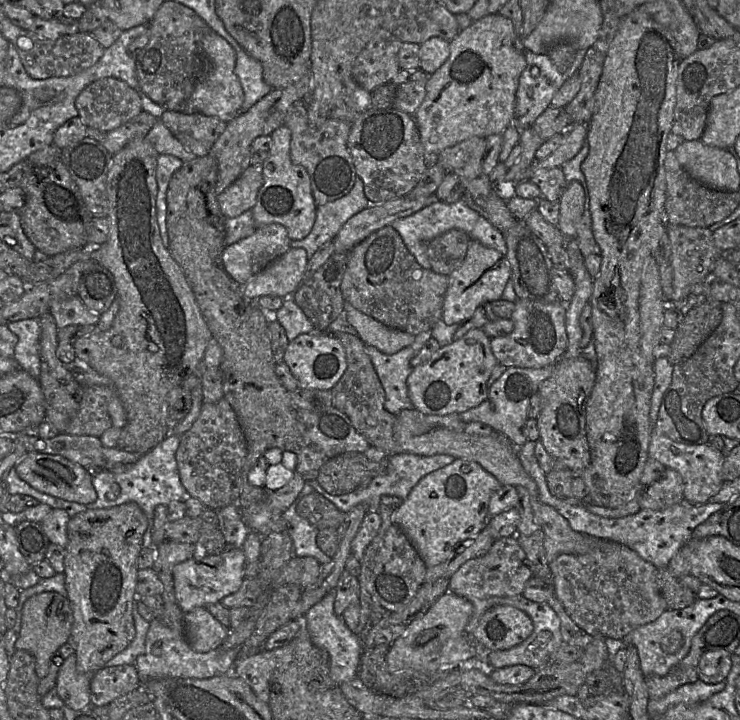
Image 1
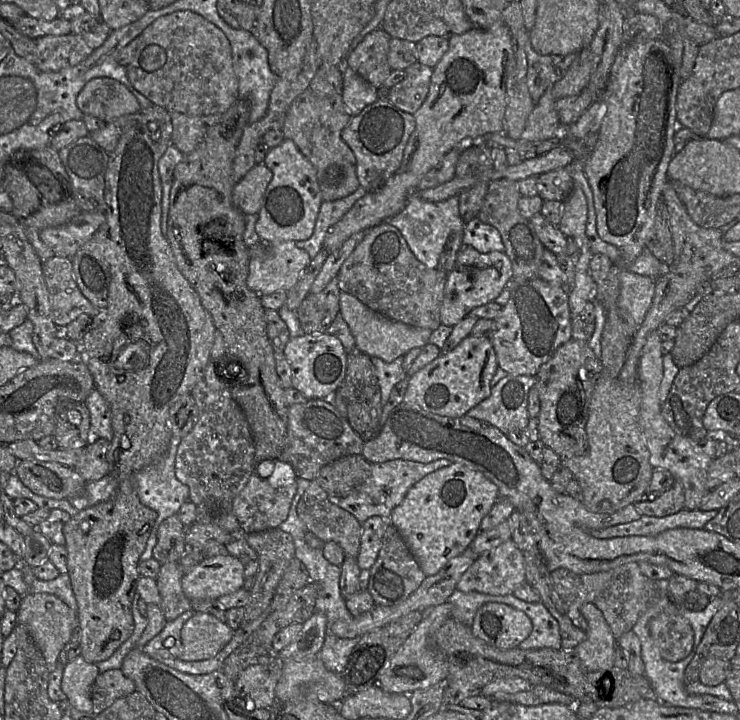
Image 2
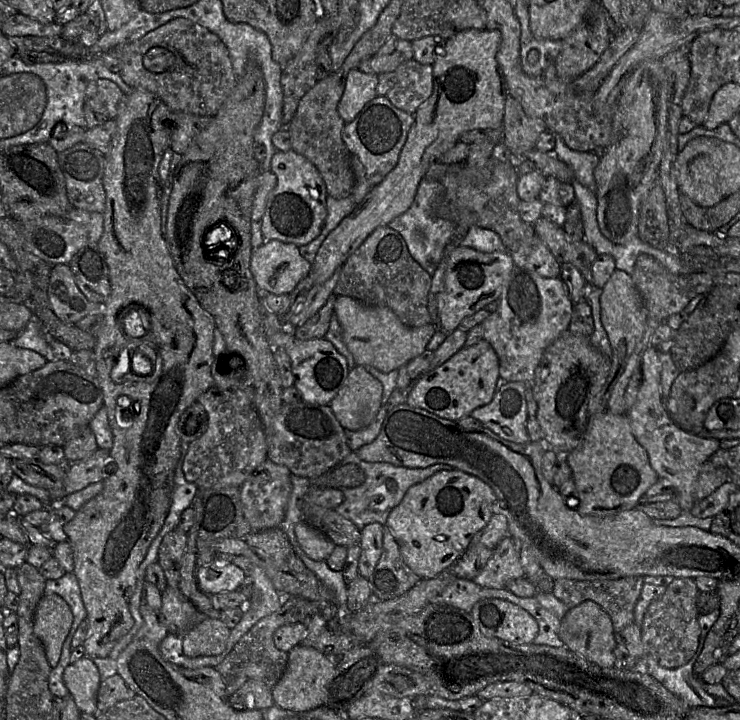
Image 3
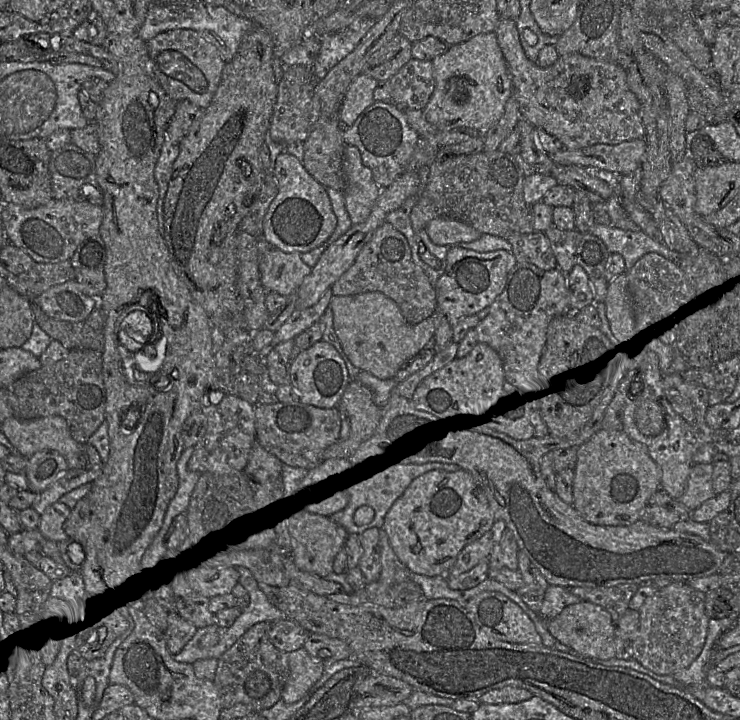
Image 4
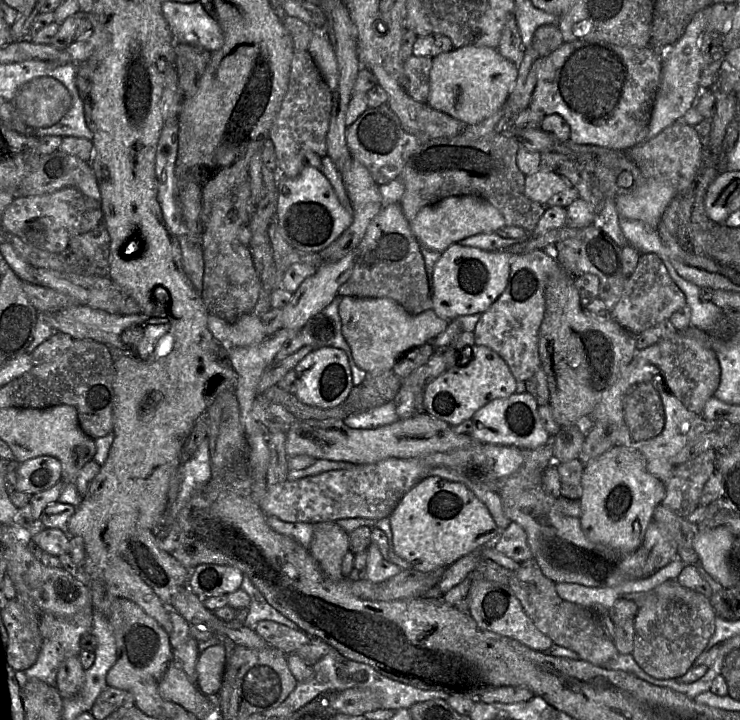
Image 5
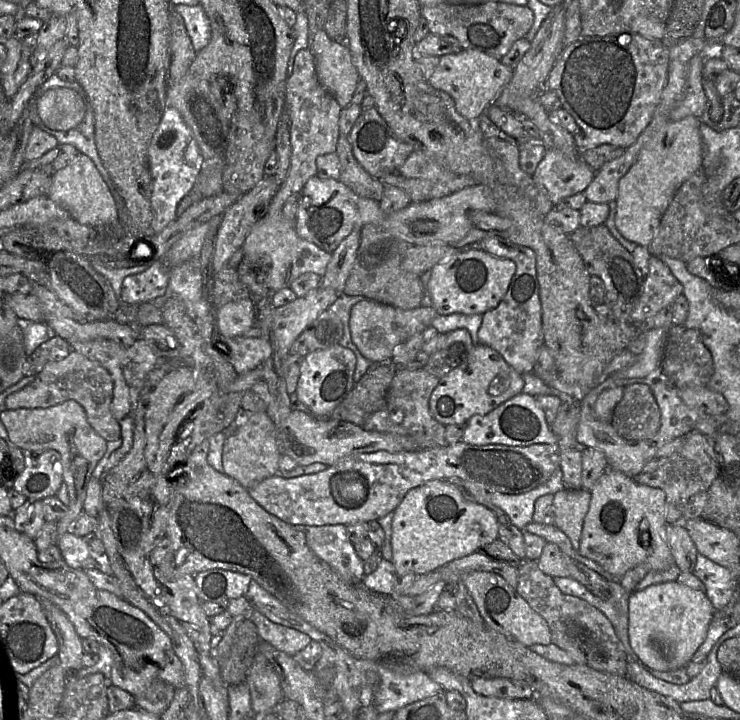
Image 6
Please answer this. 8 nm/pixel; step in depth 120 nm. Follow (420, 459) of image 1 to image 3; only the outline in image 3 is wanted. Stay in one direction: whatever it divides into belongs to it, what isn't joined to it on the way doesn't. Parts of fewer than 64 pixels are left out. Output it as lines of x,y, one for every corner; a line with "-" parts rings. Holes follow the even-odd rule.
353,451
340,464
349,463
358,465
364,471
365,481
358,487
339,488
343,492
344,500
335,508
335,511
352,521
361,531
366,525
372,523
380,523
385,526
390,511
401,502
411,486
422,482
437,471
453,469
448,464
434,464
425,468
406,468
386,462
366,462
359,459

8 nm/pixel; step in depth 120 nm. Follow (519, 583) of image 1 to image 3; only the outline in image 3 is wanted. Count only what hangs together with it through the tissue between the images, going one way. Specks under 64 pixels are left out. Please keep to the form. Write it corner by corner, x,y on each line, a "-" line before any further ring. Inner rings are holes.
510,535
505,536
493,551
484,569
474,578
474,583
485,588
504,589
509,581
524,577
524,571

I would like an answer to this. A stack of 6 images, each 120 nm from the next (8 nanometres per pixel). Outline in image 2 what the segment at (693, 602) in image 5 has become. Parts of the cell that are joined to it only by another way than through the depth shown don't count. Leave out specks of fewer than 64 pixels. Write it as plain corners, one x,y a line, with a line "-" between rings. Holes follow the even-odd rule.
672,574
668,581
669,602
662,612
649,622
649,631
661,657
670,662
684,659
693,649
694,632
681,614
685,595
697,590
698,581

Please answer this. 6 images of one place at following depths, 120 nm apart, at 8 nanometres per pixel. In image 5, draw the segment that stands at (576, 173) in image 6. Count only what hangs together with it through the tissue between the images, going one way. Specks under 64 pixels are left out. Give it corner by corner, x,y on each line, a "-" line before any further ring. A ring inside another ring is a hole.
540,168
535,173
525,175
526,196
542,205
547,205
552,196
570,186
570,183
554,170

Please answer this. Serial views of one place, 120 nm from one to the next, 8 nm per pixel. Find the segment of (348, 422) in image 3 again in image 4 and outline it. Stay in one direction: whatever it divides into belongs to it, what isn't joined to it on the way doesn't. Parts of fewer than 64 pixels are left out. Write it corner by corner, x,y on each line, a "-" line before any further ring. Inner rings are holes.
357,379
350,380
336,408
348,419
350,436
327,447
322,453
322,462
348,459
371,437
382,417
382,409
374,403
371,390

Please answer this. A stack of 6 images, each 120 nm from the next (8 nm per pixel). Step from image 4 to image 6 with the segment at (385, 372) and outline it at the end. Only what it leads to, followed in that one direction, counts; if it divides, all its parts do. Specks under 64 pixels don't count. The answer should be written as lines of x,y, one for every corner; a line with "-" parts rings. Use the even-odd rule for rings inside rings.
365,298
351,308
351,338
360,353
373,364
388,361
392,358
394,348
411,335
423,332
437,315
433,306
403,309

